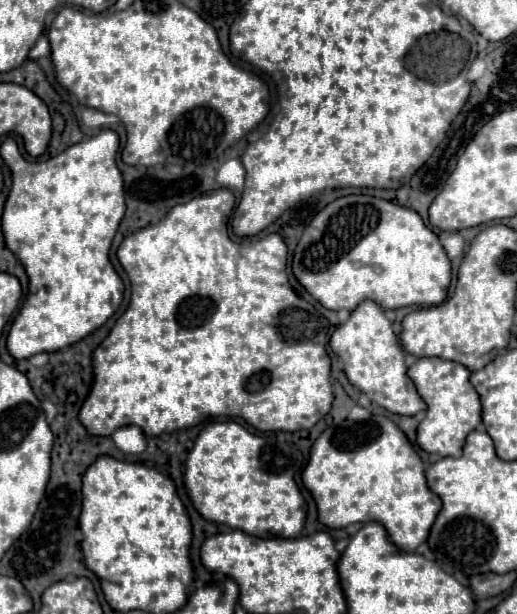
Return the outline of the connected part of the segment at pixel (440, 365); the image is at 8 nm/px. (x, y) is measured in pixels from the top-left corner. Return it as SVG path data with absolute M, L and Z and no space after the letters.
M438 357L418 359L408 367L408 377L414 381L418 395L428 405L426 417L418 425L416 443L426 453L438 453L442 457L460 457L466 435L476 429L480 419L480 399L470 385L470 371L454 361L444 361Z

